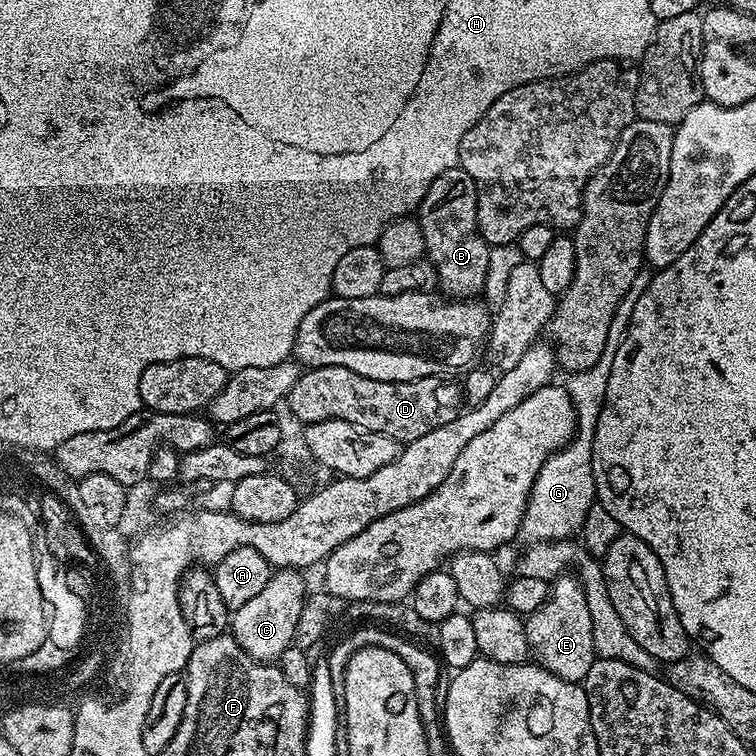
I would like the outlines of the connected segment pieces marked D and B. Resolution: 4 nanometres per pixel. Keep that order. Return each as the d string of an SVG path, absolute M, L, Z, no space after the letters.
M322 366L301 371L300 379L288 394L286 407L301 420L301 425L324 419L344 419L355 428L386 434L401 442L417 440L446 422L454 422L462 411L462 388L452 378L427 376L410 382L382 382L354 374L346 366Z
M457 166L434 178L420 203L418 221L426 258L436 268L439 291L448 298L479 297L486 282L490 246L476 225L476 187L464 168Z

